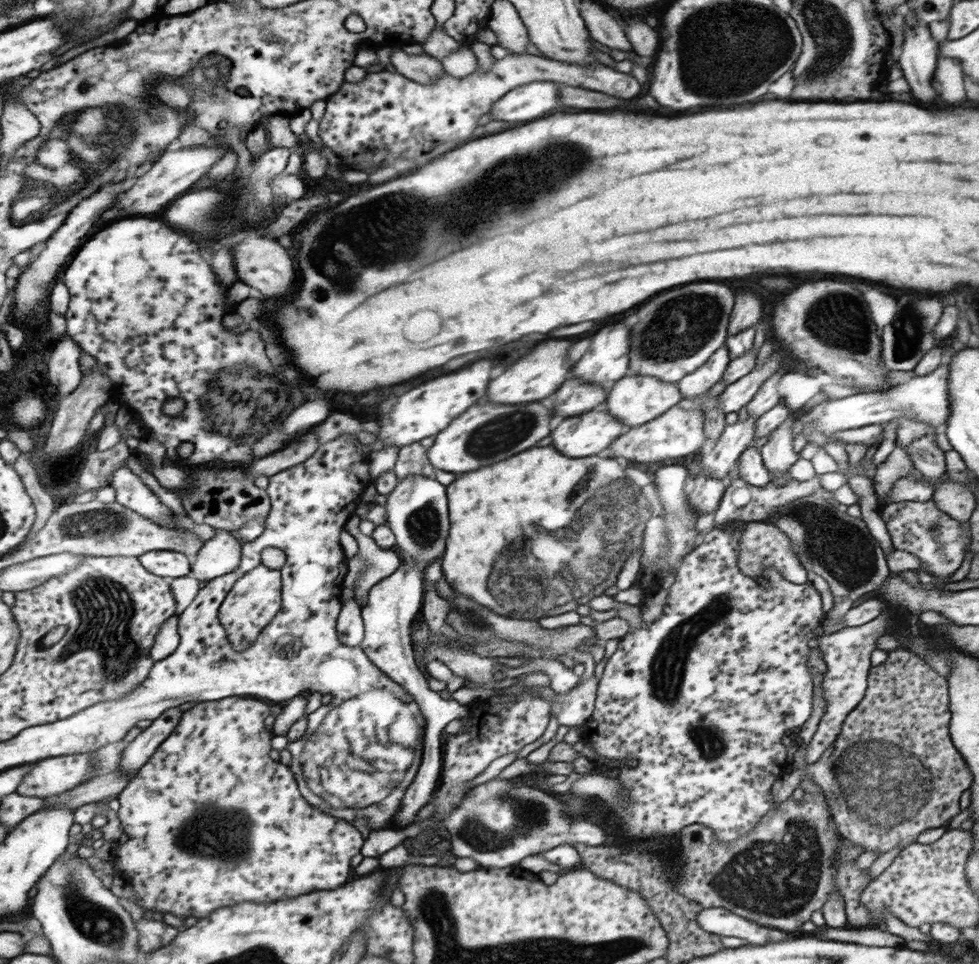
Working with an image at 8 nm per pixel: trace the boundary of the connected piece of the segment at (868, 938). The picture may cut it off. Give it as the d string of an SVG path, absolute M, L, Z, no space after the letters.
M822 927L821 933L825 933L825 939L834 940L835 942L846 942L862 944L865 946L878 946L878 947L895 947L895 948L905 948L905 940L899 936L889 934L885 929L881 928L829 928Z

